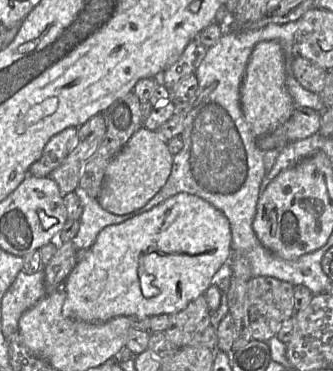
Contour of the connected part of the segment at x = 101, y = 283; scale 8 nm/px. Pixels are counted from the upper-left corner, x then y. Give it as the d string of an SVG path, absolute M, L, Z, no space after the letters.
M178 193L120 224L106 226L90 248L78 251L78 260L62 285L66 294L62 313L88 323L119 316L175 314L205 294L214 275L229 260L231 241L229 220L220 210L196 195Z

